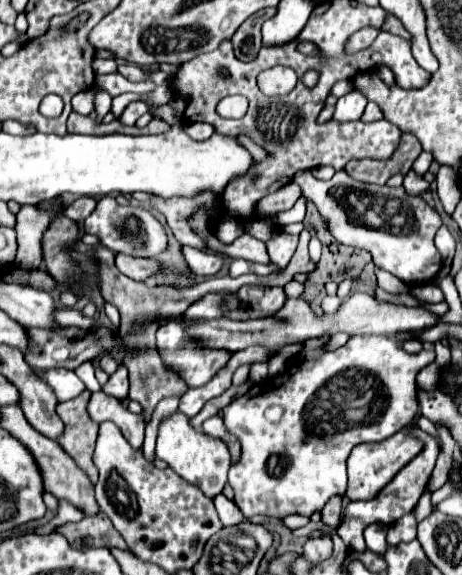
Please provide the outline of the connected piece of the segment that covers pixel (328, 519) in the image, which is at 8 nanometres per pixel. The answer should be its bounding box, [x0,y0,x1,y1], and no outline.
[320,497,342,529]

